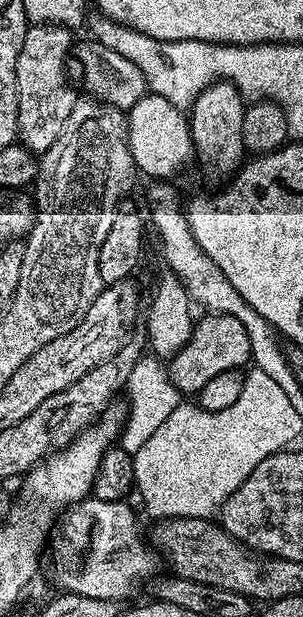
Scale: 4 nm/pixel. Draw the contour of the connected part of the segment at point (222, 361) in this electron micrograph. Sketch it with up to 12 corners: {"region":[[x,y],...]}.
{"region":[[207,313],[166,364],[183,397],[252,362],[249,333]]}

